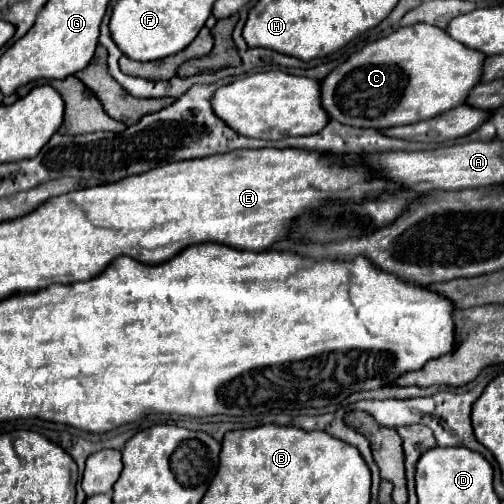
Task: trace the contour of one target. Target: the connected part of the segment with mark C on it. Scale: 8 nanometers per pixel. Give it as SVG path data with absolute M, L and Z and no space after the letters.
M415 24L395 30L393 34L365 44L353 52L343 64L333 68L321 80L321 106L331 120L355 128L393 128L401 124L413 124L429 120L451 108L465 104L471 88L479 84L485 56L477 50L469 50L461 42L449 38L441 28L429 24Z

